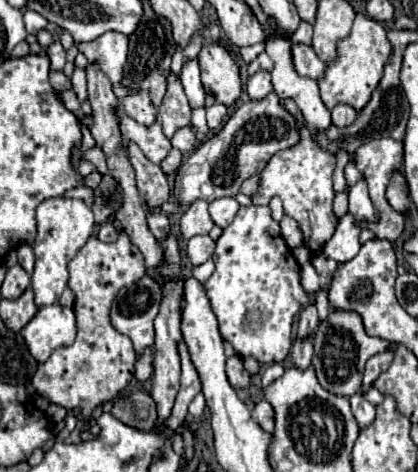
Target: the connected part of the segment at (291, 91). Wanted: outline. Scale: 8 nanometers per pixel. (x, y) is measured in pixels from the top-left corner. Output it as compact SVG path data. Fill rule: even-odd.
M270 38L266 52L274 60L272 86L280 98L292 98L302 110L308 128L314 134L330 128L330 110L322 104L316 80L302 78L296 74L290 58L290 42L286 38Z

